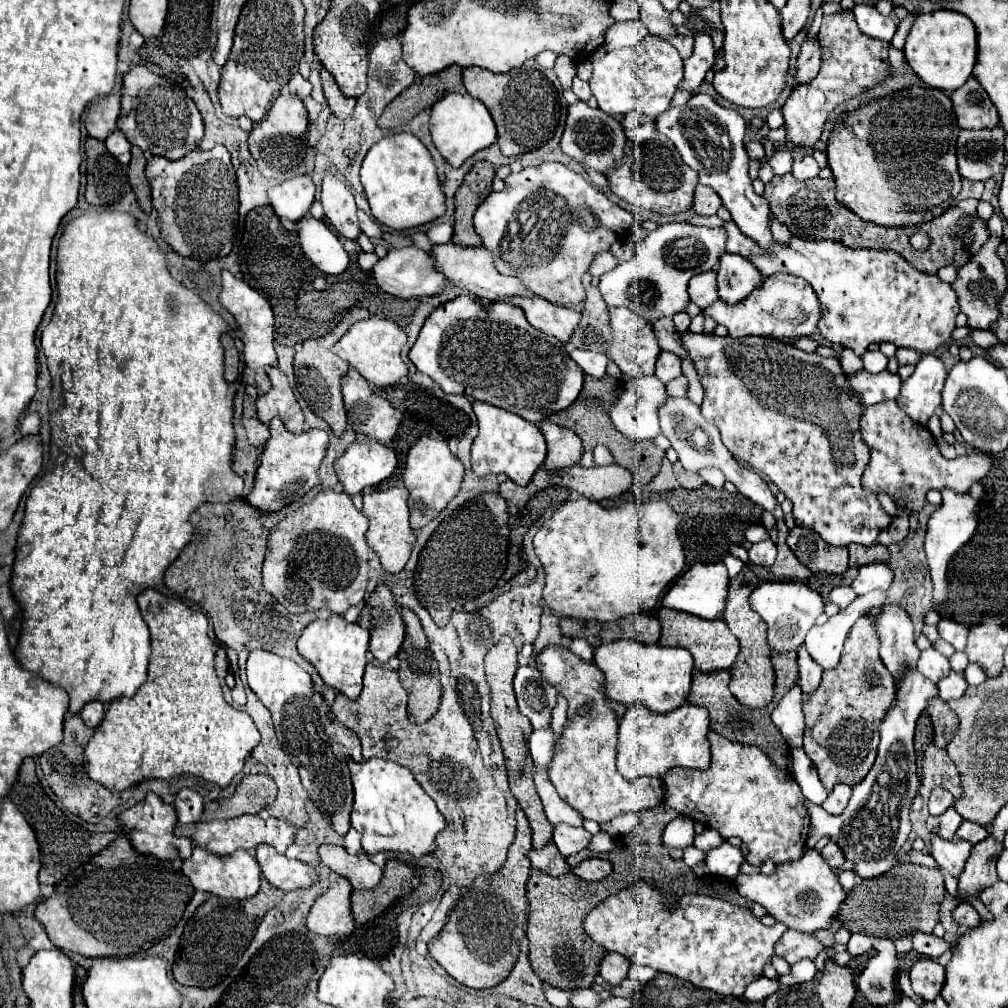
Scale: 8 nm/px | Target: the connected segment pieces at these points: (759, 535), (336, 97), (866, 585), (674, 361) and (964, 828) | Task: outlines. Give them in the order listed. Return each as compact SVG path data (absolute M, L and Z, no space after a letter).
M754 524L752 528L746 530L746 538L748 538L751 543L760 542L768 537L769 533L762 524Z
M322 68L320 74L322 74L324 96L326 96L326 102L328 102L330 110L332 110L338 118L348 118L348 116L352 116L356 100L354 100L354 98L346 98L346 96L340 92L336 80L332 78L332 74L326 72L326 68Z
M866 564L858 570L858 576L852 582L852 590L856 594L866 594L872 590L888 590L892 582L892 570L888 564Z
M662 350L662 352L658 354L654 374L656 374L664 384L668 384L670 380L674 380L674 378L678 378L678 376L682 374L682 372L680 372L680 362L682 362L682 360L680 360L676 354Z
M964 820L956 832L958 838L970 842L970 844L976 844L976 842L982 842L984 838L988 838L988 830L976 822L970 822L970 820Z

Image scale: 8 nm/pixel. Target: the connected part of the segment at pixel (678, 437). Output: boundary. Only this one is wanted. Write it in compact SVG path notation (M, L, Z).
M668 398L666 406L662 406L662 410L658 412L660 414L660 426L662 426L662 434L670 440L672 448L678 452L678 460L680 464L686 468L686 470L692 470L692 472L698 472L702 468L718 468L724 472L724 476L728 478L728 482L732 482L740 494L744 494L746 498L750 498L754 504L760 504L766 512L774 514L776 506L778 506L778 500L776 496L772 496L768 484L754 472L742 468L734 458L732 454L726 450L726 446L722 444L720 440L720 434L718 434L718 428L714 428L714 424L706 422L700 414L700 408L690 402L688 398Z

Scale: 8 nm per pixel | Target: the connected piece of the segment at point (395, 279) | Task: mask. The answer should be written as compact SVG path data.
M404 246L404 248L392 248L388 250L386 258L378 260L378 264L372 268L376 284L398 298L422 298L422 296L438 296L446 290L448 280L446 276L434 266L434 258L416 248L416 246Z

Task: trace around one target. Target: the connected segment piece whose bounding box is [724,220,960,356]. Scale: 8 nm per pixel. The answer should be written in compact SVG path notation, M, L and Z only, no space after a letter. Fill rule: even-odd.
M732 220L724 228L728 232L726 250L750 260L764 276L788 272L808 280L824 306L818 322L820 334L832 344L852 348L858 356L872 342L892 342L902 348L912 348L918 354L932 354L950 340L956 328L954 320L960 308L952 284L916 270L894 250L850 250L840 242L792 238L788 248L774 244L774 250L766 252L754 246Z

